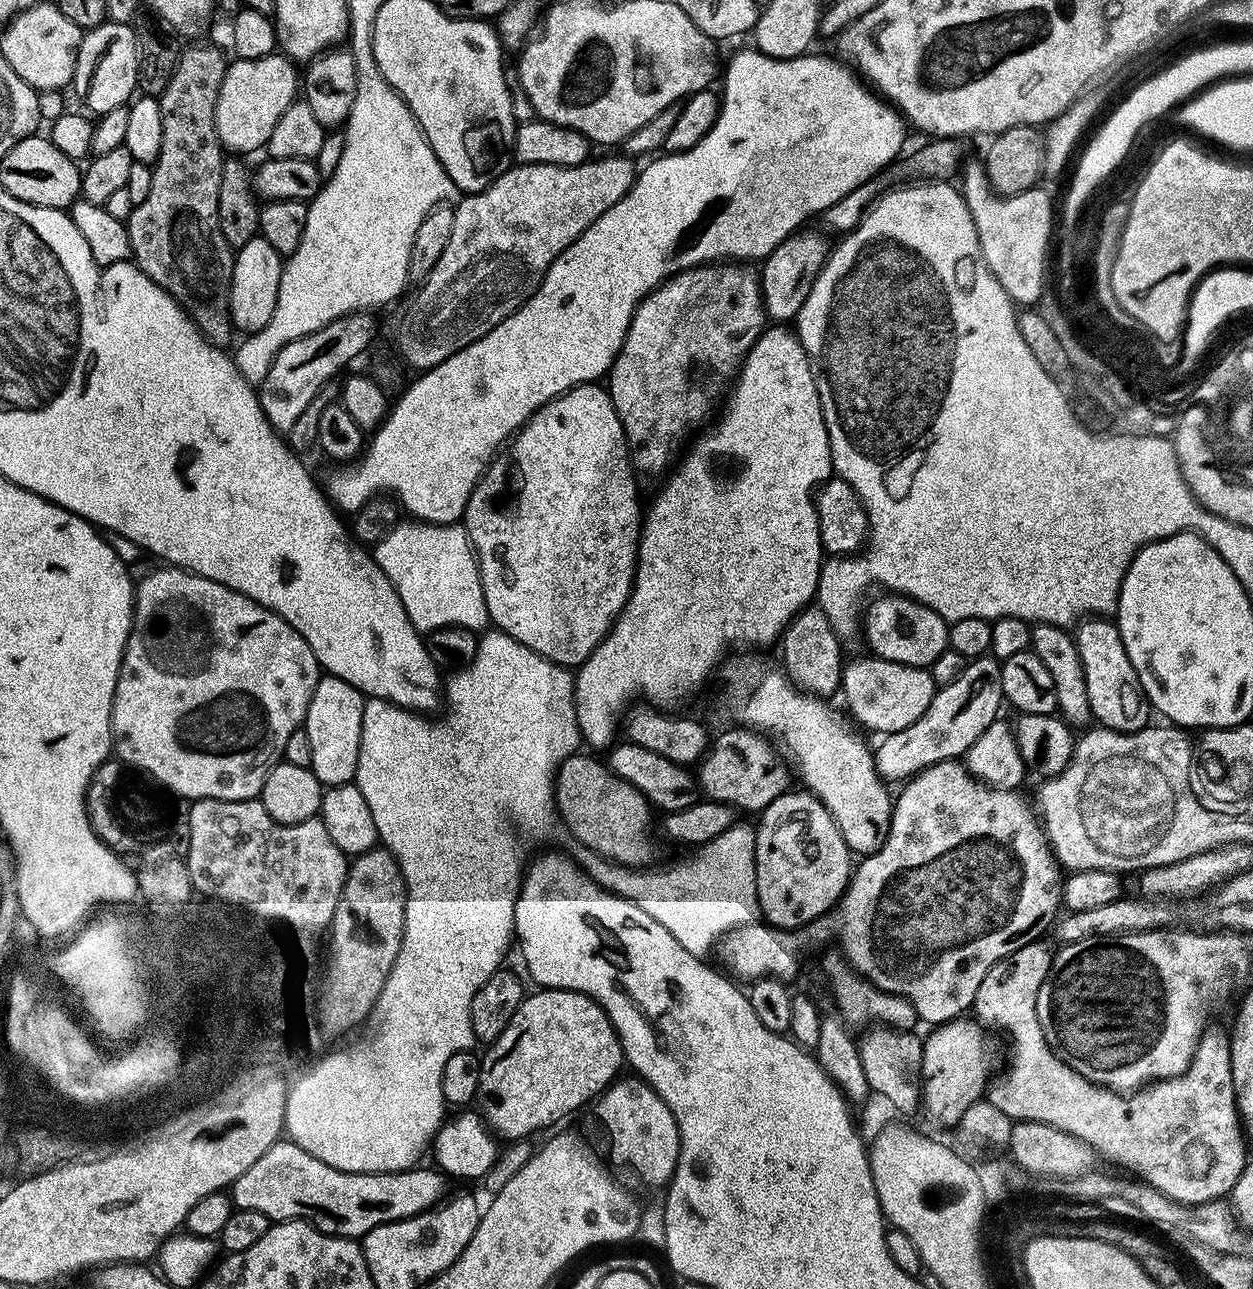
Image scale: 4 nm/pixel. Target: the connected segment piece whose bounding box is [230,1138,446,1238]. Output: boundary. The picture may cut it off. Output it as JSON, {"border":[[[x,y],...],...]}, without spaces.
{"border":[[[281,1138],[237,1178],[230,1195],[237,1209],[258,1211],[270,1222],[306,1220],[331,1236],[363,1238],[374,1226],[430,1212],[445,1199],[445,1173],[432,1166],[420,1167],[402,1172],[347,1172],[314,1158],[294,1141]]]}

